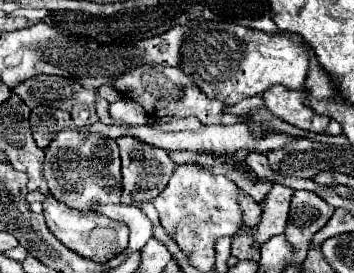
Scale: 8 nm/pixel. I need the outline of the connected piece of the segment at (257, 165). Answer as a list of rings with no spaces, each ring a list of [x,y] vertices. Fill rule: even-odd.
[[[252,152],[252,154],[248,154],[246,162],[248,162],[250,170],[254,170],[258,176],[262,176],[262,178],[274,178],[274,172],[270,170],[268,158],[266,158],[264,154],[256,154],[256,152]]]

